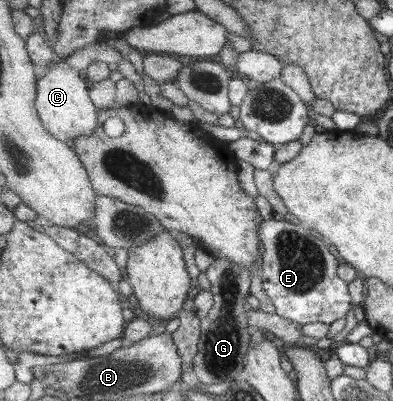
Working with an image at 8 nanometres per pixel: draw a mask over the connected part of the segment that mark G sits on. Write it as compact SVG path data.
M215 258L214 263L205 273L211 283L210 291L214 297L214 304L208 315L201 319L201 334L198 341L198 352L193 358L193 369L201 384L212 385L212 383L222 383L222 381L230 382L244 376L246 354L252 345L250 339L252 330L248 323L248 315L246 315L246 309L248 309L246 297L250 295L250 272L230 258Z

